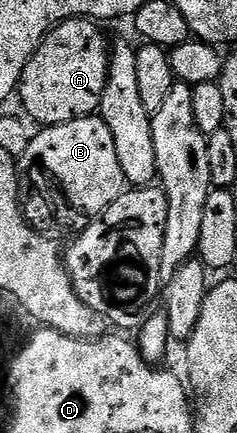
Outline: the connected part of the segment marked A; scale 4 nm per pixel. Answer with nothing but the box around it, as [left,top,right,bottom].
[20,18,112,126]

